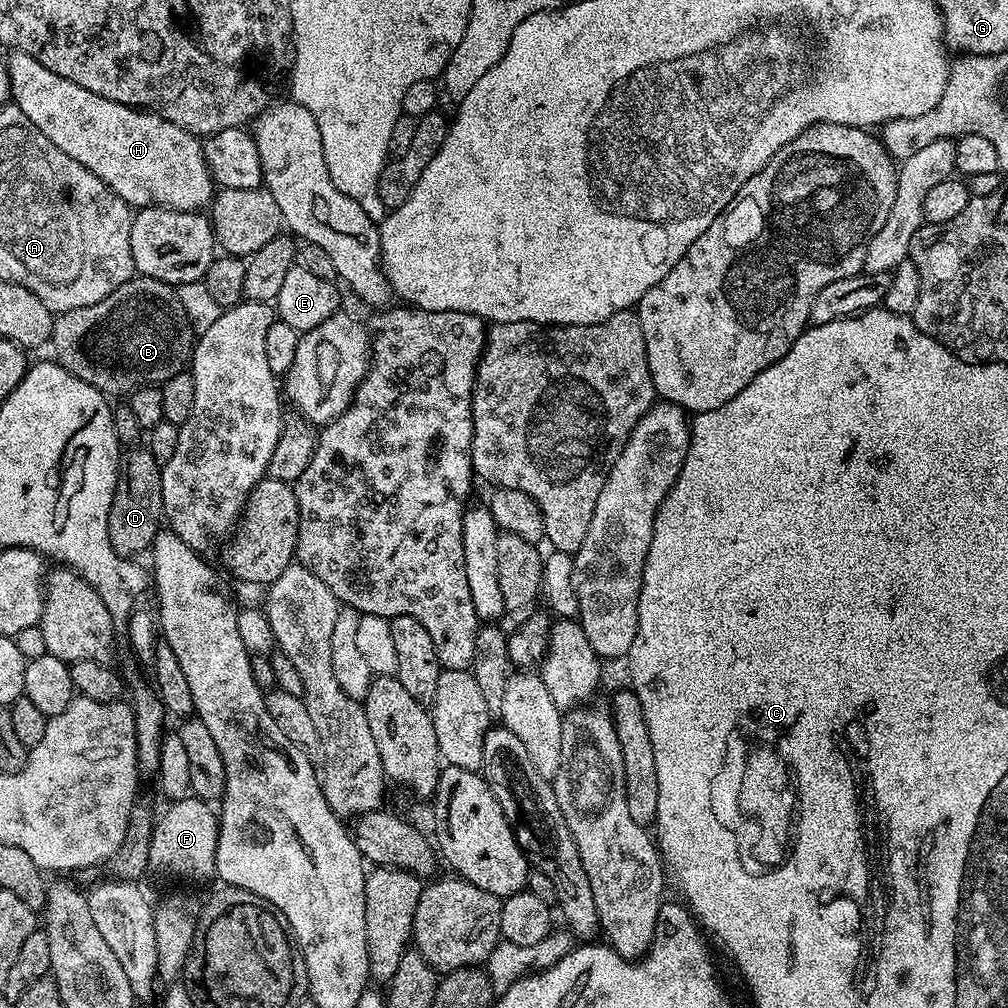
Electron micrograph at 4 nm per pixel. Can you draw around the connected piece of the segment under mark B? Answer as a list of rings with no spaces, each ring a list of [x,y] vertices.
[[[136,274],[118,286],[118,290],[102,298],[102,302],[59,313],[52,321],[51,344],[55,363],[62,365],[67,372],[109,397],[124,398],[145,386],[165,384],[174,374],[185,371],[192,358],[194,329],[173,285]]]

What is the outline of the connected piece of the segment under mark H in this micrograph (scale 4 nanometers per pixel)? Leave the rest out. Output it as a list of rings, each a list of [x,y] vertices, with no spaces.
[[[13,51],[7,57],[7,61],[8,73],[10,74],[10,90],[12,91],[11,103],[16,104],[18,110],[22,110],[22,114],[26,114],[26,118],[30,118],[30,122],[34,122],[34,126],[38,126],[38,130],[42,130],[42,134],[46,134],[46,138],[50,138],[50,142],[54,142],[54,146],[58,146],[58,150],[62,150],[62,154],[70,154],[70,158],[74,158],[74,162],[82,162],[82,166],[86,166],[86,170],[93,172],[118,199],[124,200],[136,210],[155,206],[158,208],[173,208],[183,212],[194,212],[207,209],[211,205],[214,195],[212,175],[204,161],[204,149],[201,141],[193,136],[192,133],[182,130],[182,126],[174,126],[174,122],[157,116],[154,112],[137,110],[131,108],[129,104],[110,102],[110,98],[102,98],[98,94],[86,90],[86,86],[78,86],[78,82],[70,82],[66,78],[54,74],[54,70],[46,70],[46,66],[42,66],[42,62],[30,58],[30,54],[25,52]]]

